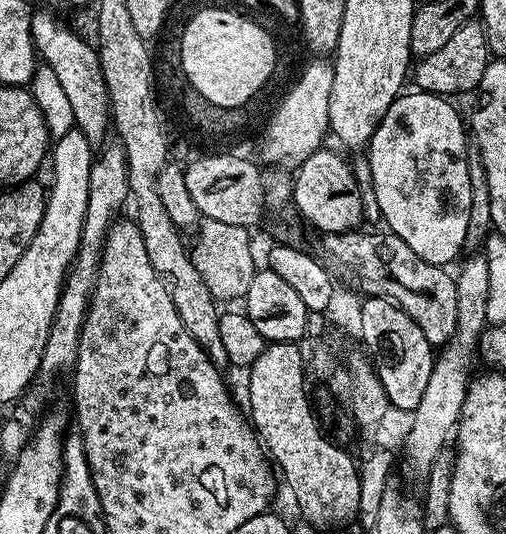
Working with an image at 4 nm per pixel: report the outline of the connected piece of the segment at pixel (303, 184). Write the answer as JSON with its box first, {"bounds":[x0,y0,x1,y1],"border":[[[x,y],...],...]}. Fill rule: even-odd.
{"bounds":[291,149,364,235],"border":[[[327,149],[315,151],[295,168],[291,202],[296,203],[301,217],[306,222],[313,223],[324,235],[355,231],[364,223],[362,201],[356,191],[349,160],[344,160],[342,156]]]}

